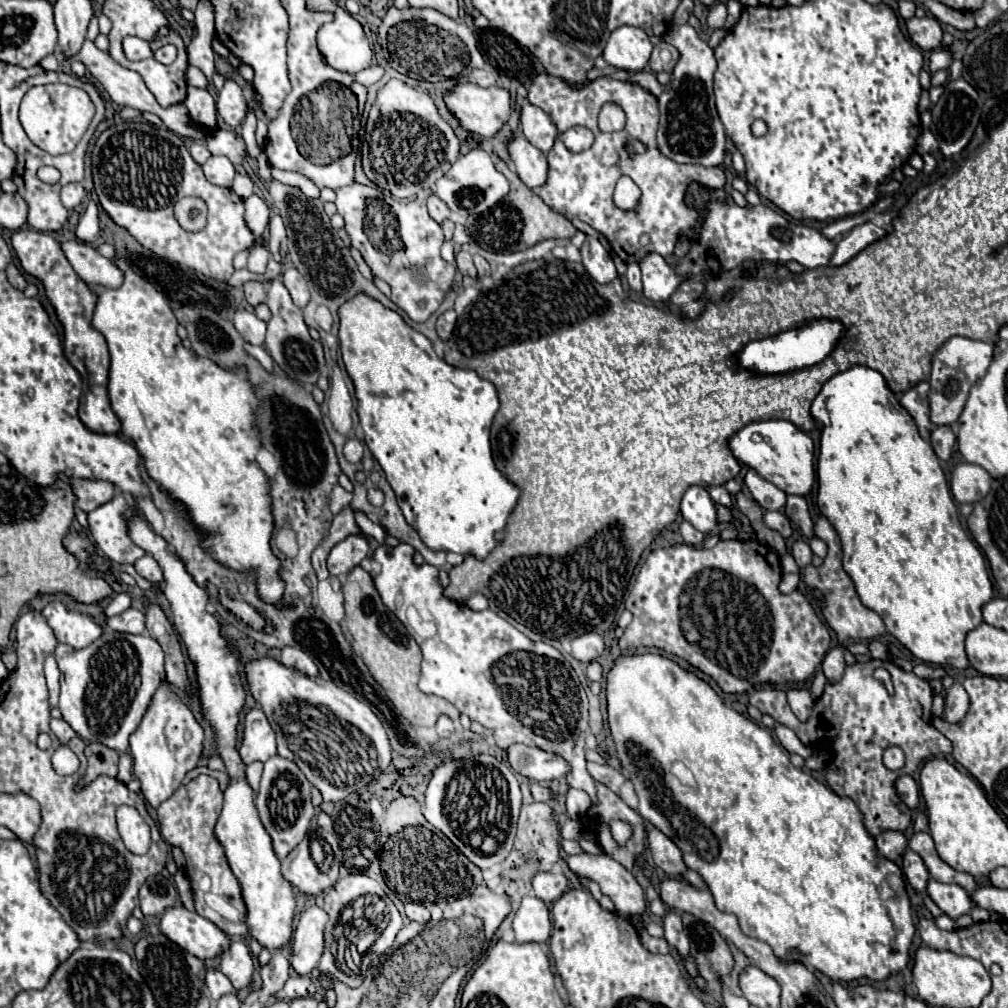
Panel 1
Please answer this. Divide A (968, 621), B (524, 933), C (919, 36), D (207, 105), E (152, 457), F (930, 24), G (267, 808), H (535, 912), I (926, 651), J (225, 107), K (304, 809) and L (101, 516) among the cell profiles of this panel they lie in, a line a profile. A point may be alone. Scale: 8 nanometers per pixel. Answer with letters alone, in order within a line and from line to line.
A I
B H
C F
D
E
G K
J
L

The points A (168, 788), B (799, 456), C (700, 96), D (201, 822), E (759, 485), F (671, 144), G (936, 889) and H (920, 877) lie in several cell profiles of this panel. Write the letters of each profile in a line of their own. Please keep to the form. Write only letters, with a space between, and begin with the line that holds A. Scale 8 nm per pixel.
A
B
C F
D
E
G
H

